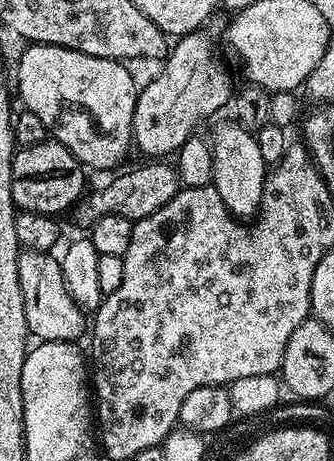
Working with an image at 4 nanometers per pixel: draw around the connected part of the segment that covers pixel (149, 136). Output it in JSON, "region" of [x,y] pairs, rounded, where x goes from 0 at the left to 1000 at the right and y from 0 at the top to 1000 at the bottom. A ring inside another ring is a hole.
{"region":[[[614,67],[563,72],[512,100],[500,124],[476,143],[479,161],[407,204],[395,252],[395,302],[443,345],[491,345],[524,334],[557,302],[620,254],[635,254],[671,226],[698,217],[695,167],[683,150],[635,113],[647,98]]]}

